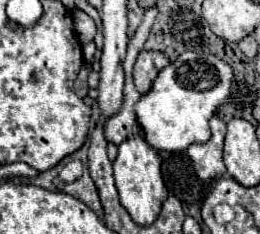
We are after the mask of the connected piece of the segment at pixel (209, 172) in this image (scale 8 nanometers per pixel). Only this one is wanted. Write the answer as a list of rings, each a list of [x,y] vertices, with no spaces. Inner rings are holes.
[[[214,114],[210,118],[210,128],[212,128],[212,138],[204,144],[192,144],[188,148],[188,156],[194,164],[194,170],[198,178],[208,184],[212,178],[222,176],[226,172],[224,162],[222,162],[222,146],[224,146],[224,136],[226,136],[226,122]]]

